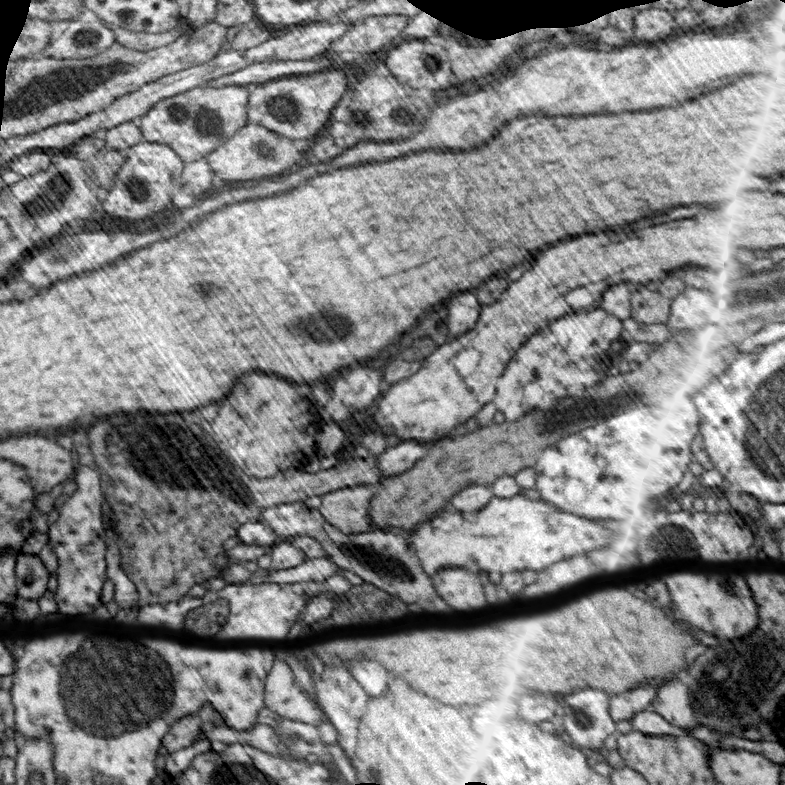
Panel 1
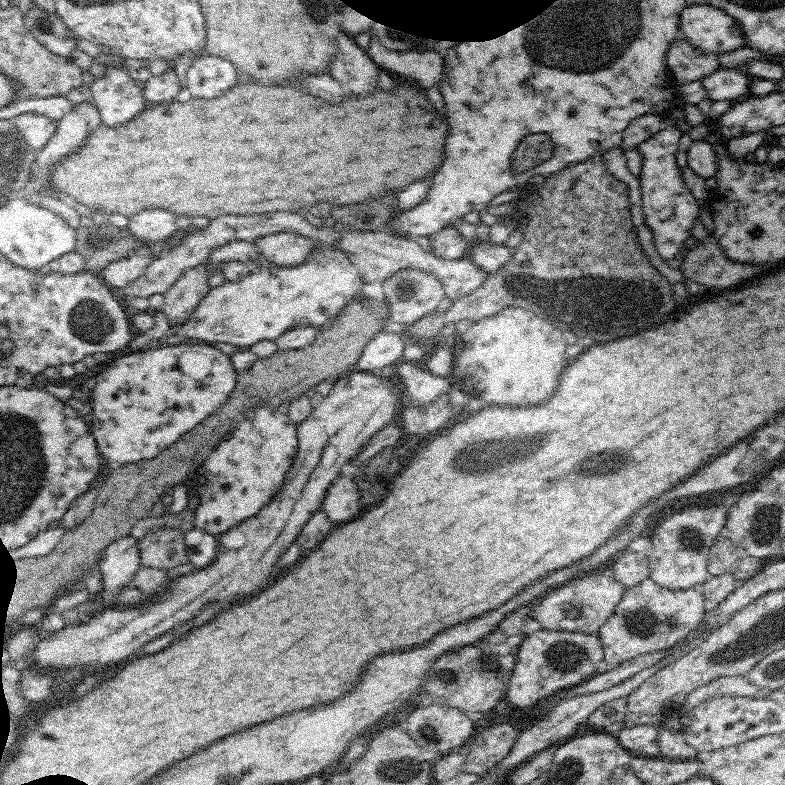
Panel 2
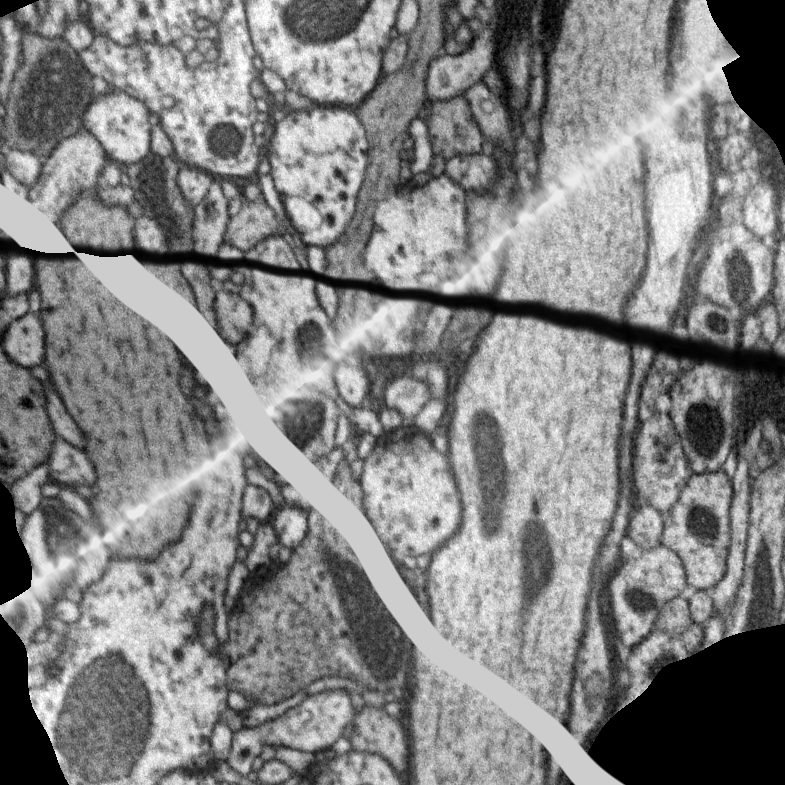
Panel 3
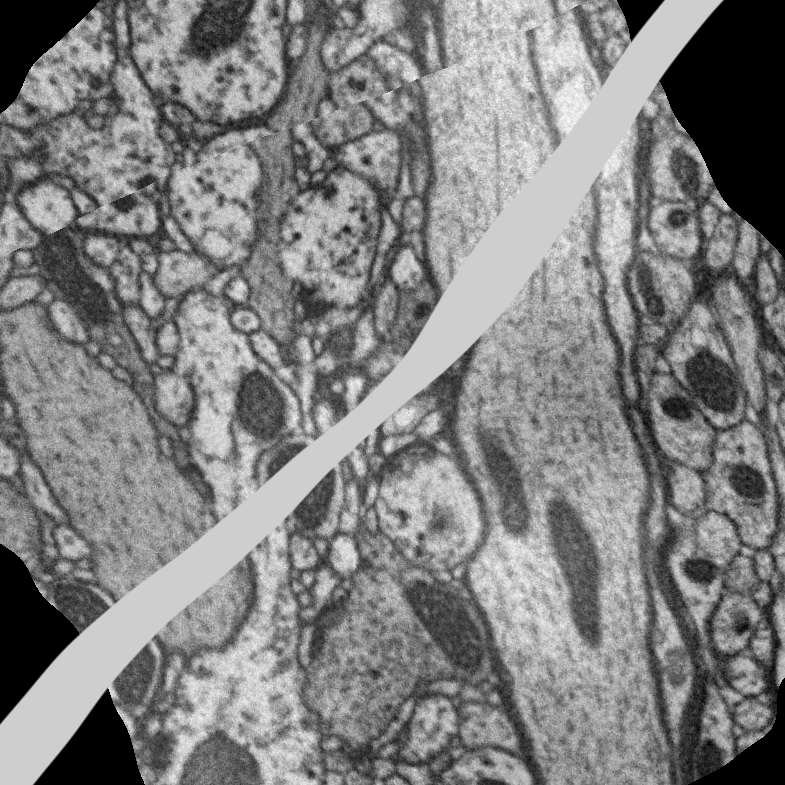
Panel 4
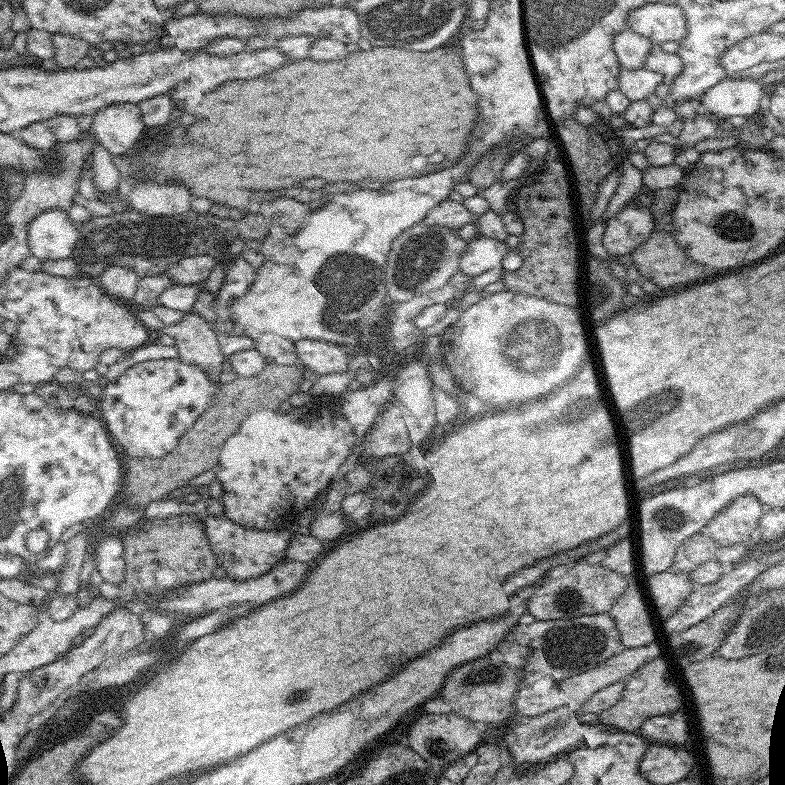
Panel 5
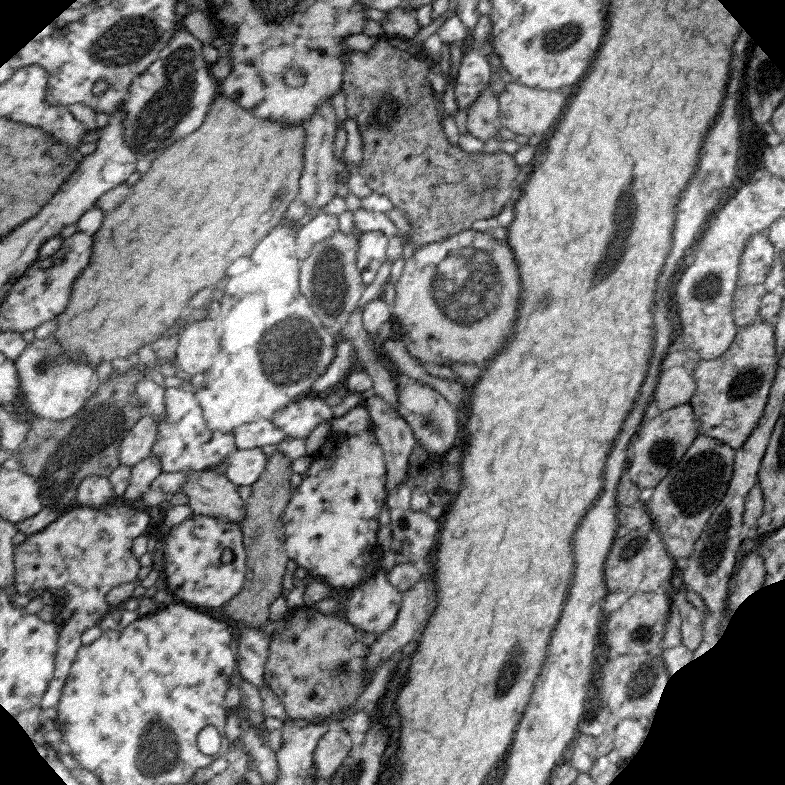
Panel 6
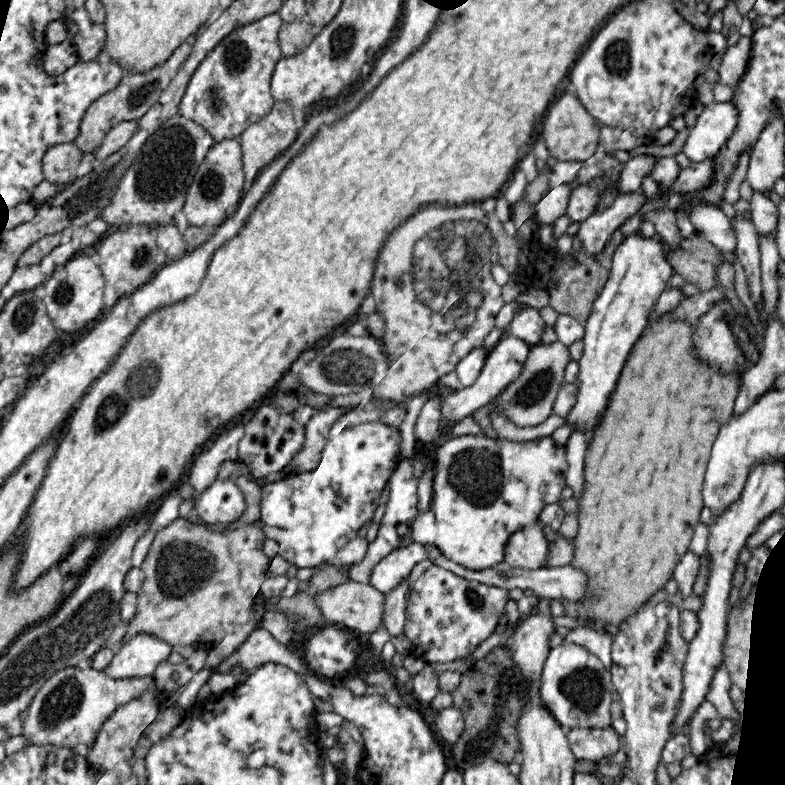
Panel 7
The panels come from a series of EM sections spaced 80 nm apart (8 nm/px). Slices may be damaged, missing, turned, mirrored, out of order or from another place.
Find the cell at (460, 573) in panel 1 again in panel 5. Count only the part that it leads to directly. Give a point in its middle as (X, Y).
(276, 220)

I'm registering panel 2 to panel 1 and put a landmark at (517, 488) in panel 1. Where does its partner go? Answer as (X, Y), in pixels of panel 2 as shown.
(254, 354)

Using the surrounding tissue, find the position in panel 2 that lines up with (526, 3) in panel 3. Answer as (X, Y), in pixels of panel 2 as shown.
(78, 659)

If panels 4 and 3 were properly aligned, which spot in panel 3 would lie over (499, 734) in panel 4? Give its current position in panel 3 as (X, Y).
(386, 736)

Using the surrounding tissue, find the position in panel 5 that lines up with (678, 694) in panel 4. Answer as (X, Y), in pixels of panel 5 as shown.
(767, 428)

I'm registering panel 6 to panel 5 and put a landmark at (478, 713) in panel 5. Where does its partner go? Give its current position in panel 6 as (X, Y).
(651, 580)

